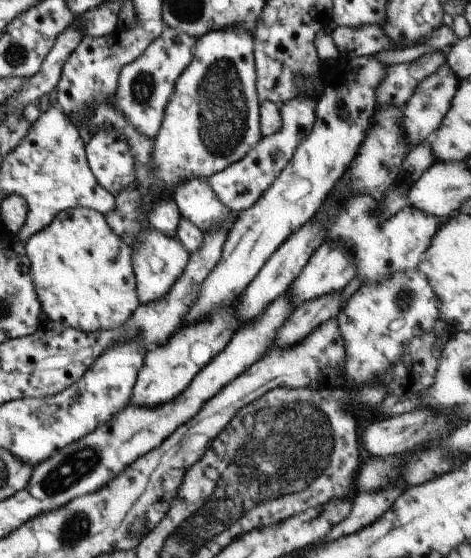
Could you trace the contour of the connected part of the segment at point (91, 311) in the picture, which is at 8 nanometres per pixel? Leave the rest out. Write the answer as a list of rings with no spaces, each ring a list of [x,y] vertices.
[[[77,207],[75,209],[66,209],[62,211],[45,229],[40,230],[39,233],[35,233],[33,237],[26,240],[25,244],[21,244],[22,252],[30,259],[30,274],[31,279],[33,279],[33,285],[35,285],[35,291],[38,295],[39,301],[41,302],[43,312],[53,321],[61,321],[61,323],[69,326],[75,327],[75,329],[81,329],[85,333],[95,333],[96,331],[109,331],[109,329],[117,329],[121,327],[135,311],[136,307],[139,307],[140,301],[136,297],[136,281],[135,274],[132,266],[132,255],[133,247],[127,245],[125,241],[120,241],[116,233],[107,222],[105,221],[105,216],[93,209],[87,209],[83,207]]]

